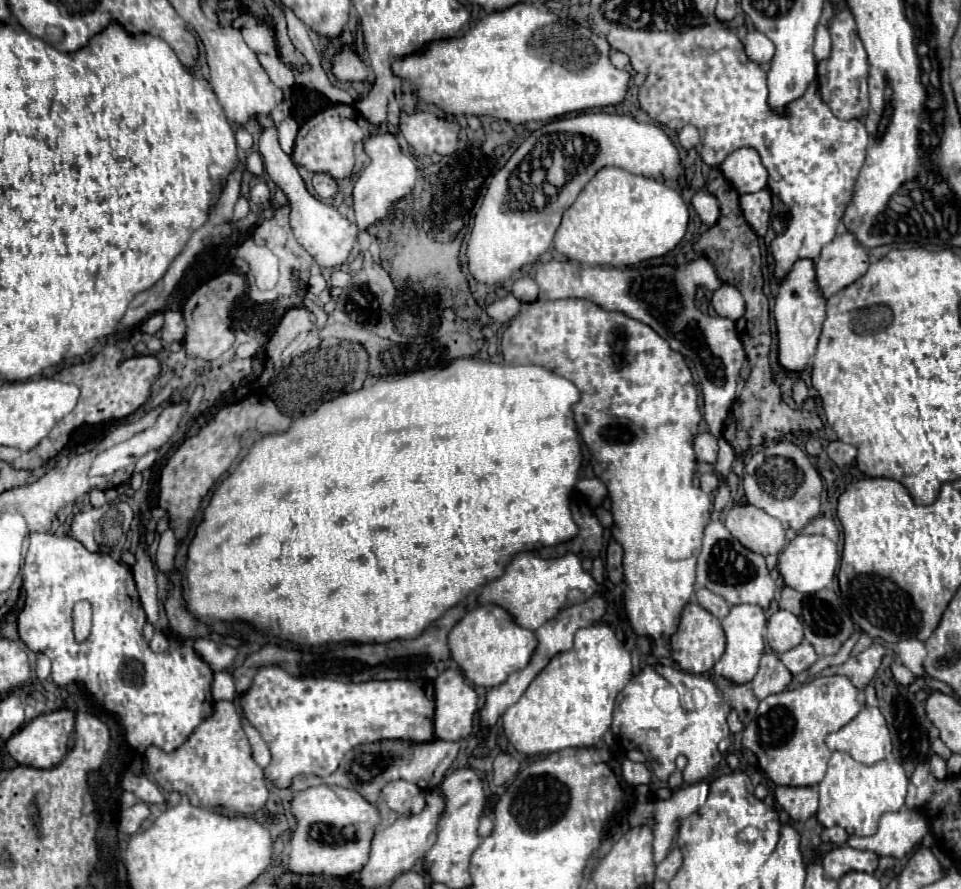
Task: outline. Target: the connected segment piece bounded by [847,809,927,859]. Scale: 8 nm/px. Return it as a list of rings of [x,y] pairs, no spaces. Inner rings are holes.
[[[901,809],[885,813],[879,821],[879,829],[871,837],[849,837],[847,845],[853,849],[867,849],[881,857],[905,857],[913,853],[927,835],[927,823],[919,811]]]

